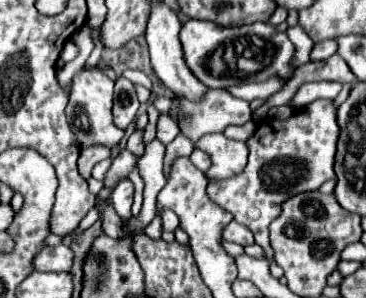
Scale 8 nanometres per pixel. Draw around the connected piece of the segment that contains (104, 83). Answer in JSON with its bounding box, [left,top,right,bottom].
[66,70,124,150]

